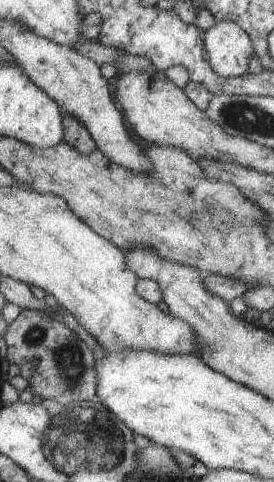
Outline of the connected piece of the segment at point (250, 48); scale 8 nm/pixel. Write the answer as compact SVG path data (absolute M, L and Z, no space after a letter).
M219 20L211 30L204 33L204 47L213 70L227 78L243 76L248 72L251 55L256 53L252 38L241 26L230 20Z

